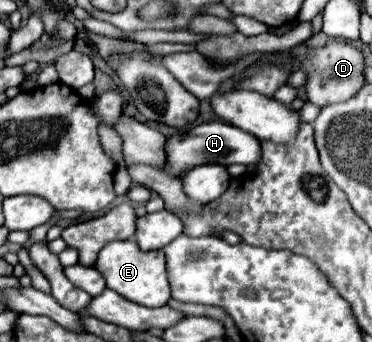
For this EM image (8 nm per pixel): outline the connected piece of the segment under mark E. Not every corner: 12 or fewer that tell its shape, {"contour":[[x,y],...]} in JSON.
{"contour":[[110,242],[94,268],[120,296],[166,306],[162,250]]}

